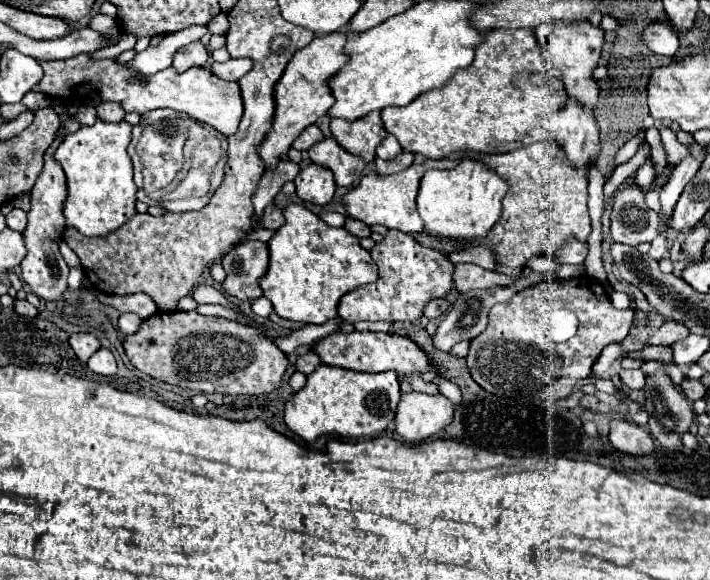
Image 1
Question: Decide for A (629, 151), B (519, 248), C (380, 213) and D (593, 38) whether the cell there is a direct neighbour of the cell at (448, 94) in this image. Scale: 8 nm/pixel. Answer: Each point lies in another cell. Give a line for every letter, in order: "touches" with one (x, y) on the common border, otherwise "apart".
A: apart
B: touches (492, 153)
C: touches (439, 159)
D: touches (541, 53)

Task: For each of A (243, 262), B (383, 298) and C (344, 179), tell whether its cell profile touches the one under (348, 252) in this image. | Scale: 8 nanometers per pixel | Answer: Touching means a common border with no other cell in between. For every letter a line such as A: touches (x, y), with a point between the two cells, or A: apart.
A: touches (266, 271)
B: touches (361, 284)
C: apart

